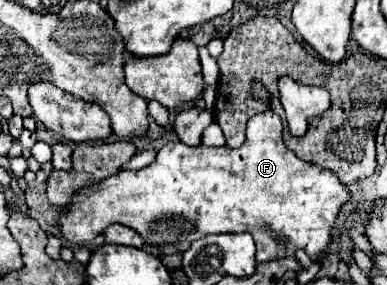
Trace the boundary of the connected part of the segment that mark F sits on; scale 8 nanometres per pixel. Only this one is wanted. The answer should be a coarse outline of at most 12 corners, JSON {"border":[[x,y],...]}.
{"border":[[273,110],[239,148],[167,142],[59,218],[163,254],[249,232],[259,262],[313,260],[349,190],[283,142]]}

